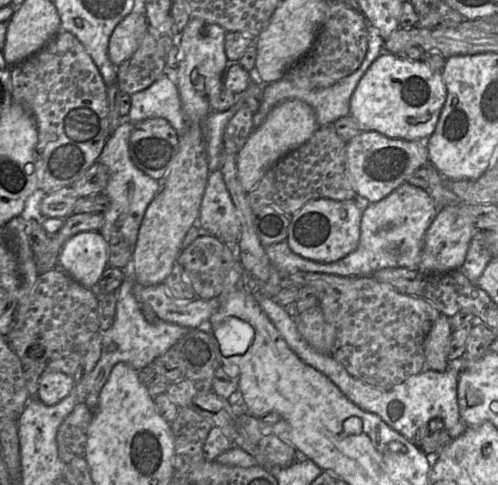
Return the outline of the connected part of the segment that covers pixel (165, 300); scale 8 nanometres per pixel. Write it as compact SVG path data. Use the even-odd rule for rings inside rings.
M164 282L153 286L135 283L133 293L139 304L148 303L162 321L190 329L205 325L220 304L218 297L209 300L198 297L193 300L175 299Z

